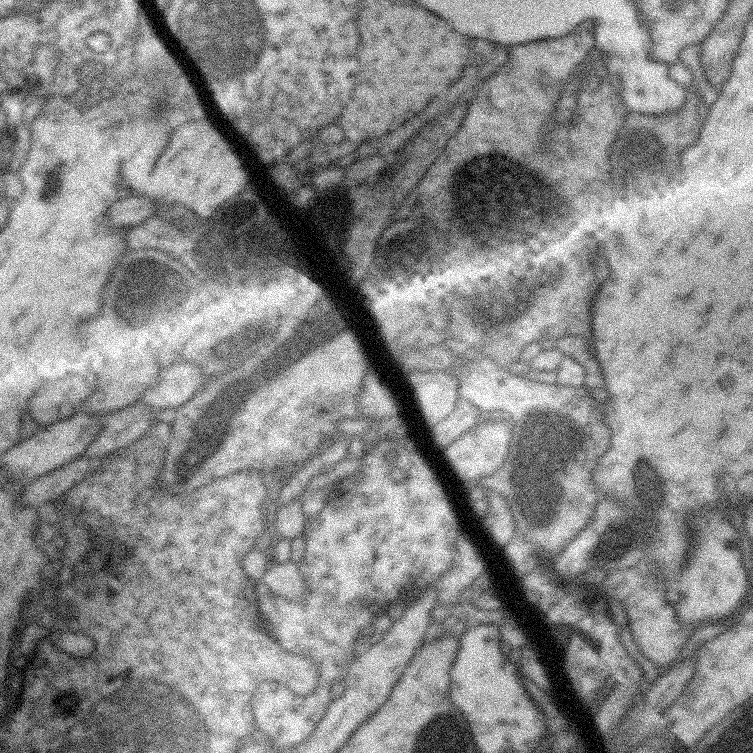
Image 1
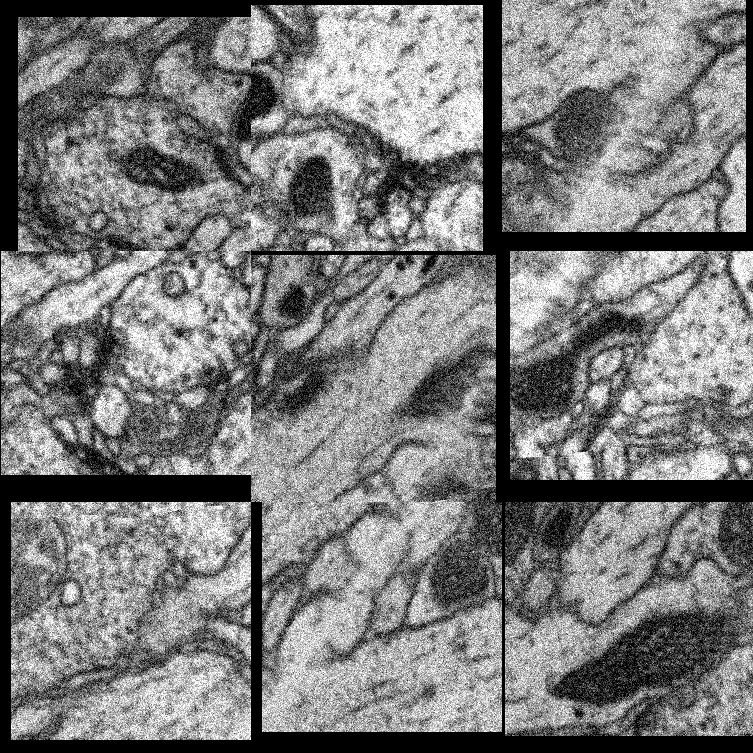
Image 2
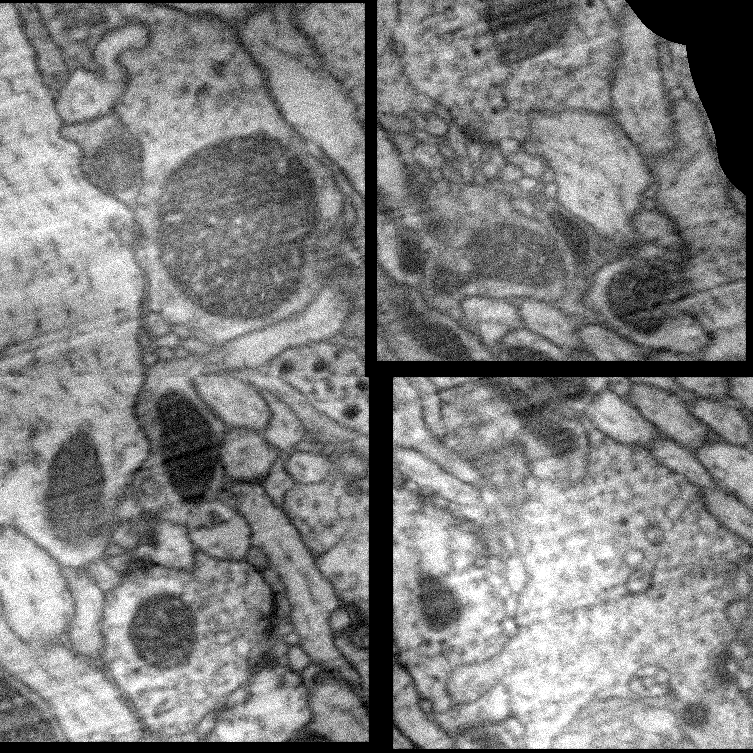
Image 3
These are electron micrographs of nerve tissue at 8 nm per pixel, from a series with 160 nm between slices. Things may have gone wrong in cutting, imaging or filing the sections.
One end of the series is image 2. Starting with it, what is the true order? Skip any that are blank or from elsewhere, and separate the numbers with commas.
2, 1, 3

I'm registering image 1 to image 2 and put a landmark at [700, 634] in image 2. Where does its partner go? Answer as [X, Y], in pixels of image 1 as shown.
[154, 57]

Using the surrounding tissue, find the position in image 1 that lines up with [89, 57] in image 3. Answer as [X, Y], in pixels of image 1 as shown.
[666, 65]

